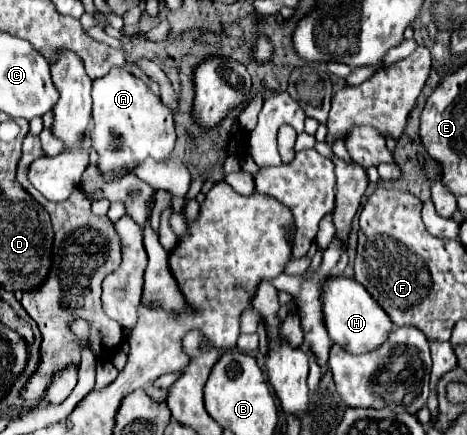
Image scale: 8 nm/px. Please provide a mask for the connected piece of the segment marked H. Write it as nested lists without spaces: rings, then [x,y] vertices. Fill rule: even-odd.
[[[332,275],[322,283],[322,313],[330,339],[350,353],[366,353],[376,349],[382,341],[386,341],[386,333],[392,329],[390,317],[370,297],[370,293],[362,289],[356,279],[344,275]]]

